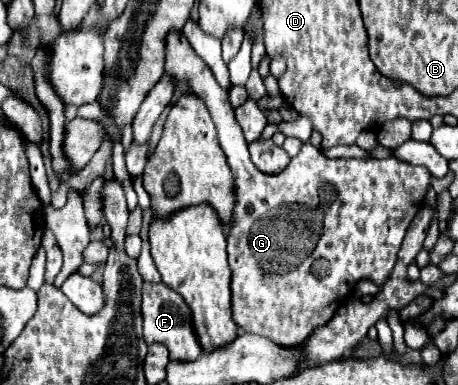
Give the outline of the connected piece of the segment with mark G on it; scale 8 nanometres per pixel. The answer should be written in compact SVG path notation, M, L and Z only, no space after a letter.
M182 33L168 35L166 73L176 81L186 79L194 93L206 103L218 129L220 145L228 157L228 165L234 173L238 199L226 241L232 269L232 319L240 329L268 337L280 345L300 345L316 327L326 325L334 317L340 303L344 303L344 297L346 301L350 299L358 281L370 279L382 287L396 263L404 233L420 210L430 187L430 173L426 167L414 167L394 157L328 159L318 147L306 143L302 145L300 155L296 155L282 173L266 175L250 161L248 143L244 143L240 125L232 115L234 109L230 107L228 91L216 83L208 65L194 53Z

